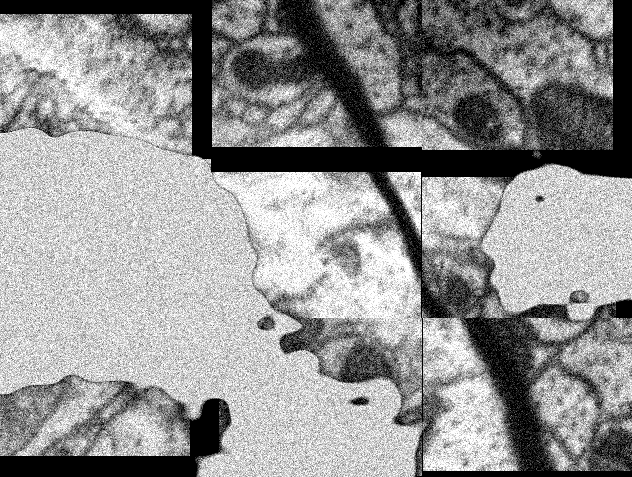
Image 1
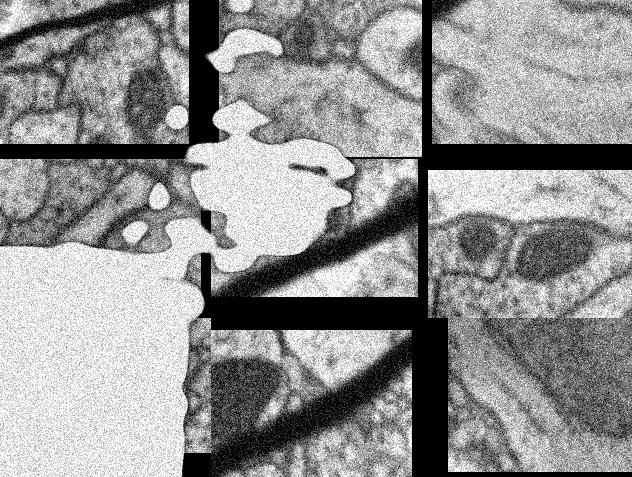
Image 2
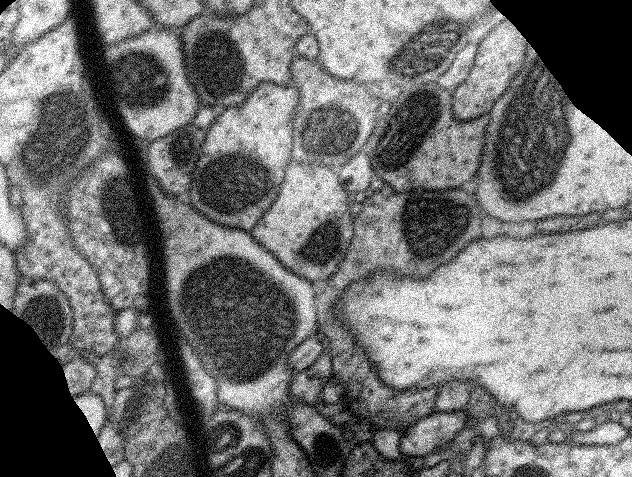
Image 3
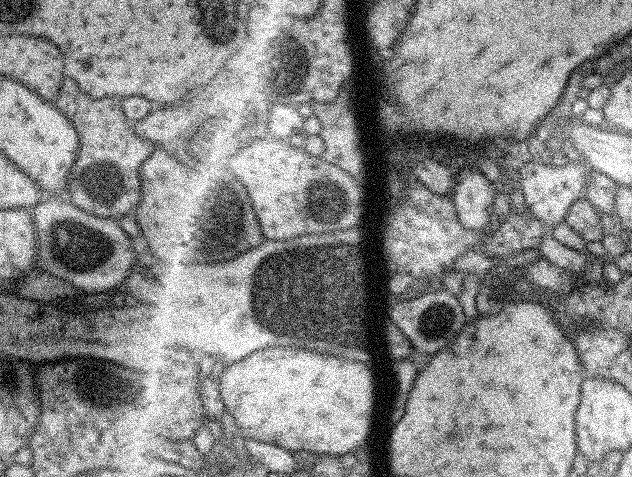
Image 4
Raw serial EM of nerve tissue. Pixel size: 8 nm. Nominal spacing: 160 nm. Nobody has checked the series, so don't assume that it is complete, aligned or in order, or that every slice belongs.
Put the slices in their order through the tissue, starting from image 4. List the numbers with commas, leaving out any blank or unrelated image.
4, 3, 1, 2

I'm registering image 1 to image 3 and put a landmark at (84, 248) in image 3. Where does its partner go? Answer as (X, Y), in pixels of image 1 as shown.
(516, 80)

